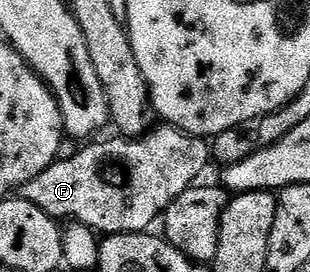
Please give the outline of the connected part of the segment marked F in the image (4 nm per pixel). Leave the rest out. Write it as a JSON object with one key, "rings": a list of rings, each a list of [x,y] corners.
{"rings":[[[156,126],[135,138],[115,139],[104,140],[101,144],[88,142],[81,147],[85,147],[81,152],[57,158],[49,168],[42,170],[42,174],[30,178],[30,182],[18,189],[19,199],[38,206],[38,210],[57,222],[75,222],[92,229],[96,234],[118,236],[122,232],[147,233],[151,229],[148,227],[163,212],[165,215],[176,199],[199,181],[196,179],[203,174],[204,167],[210,164],[210,144],[207,139],[189,136],[171,126]]]}

